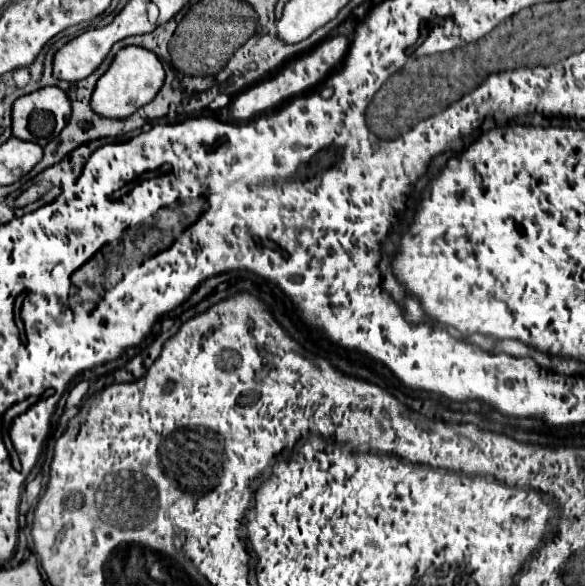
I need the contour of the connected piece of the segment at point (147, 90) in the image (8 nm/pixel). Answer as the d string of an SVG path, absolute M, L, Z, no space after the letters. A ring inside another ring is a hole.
M137 45L123 47L115 55L107 73L97 81L97 87L95 87L93 99L91 99L93 111L97 111L99 115L105 115L105 117L111 117L111 119L125 119L131 113L135 113L139 107L153 101L155 95L159 93L159 89L163 87L163 81L165 81L165 69L163 69L163 63L157 53L153 53L145 47L137 47Z

